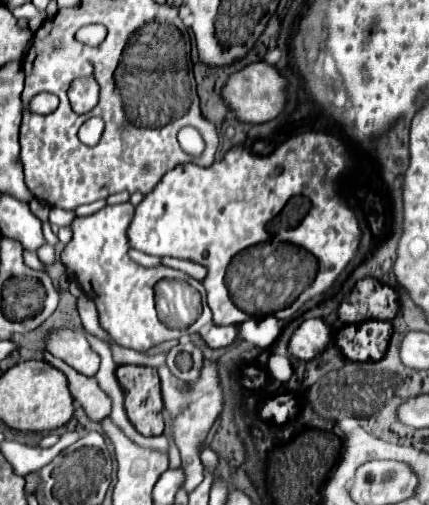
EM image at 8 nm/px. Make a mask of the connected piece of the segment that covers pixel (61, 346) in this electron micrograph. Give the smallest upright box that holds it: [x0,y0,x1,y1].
[45,329,101,377]

